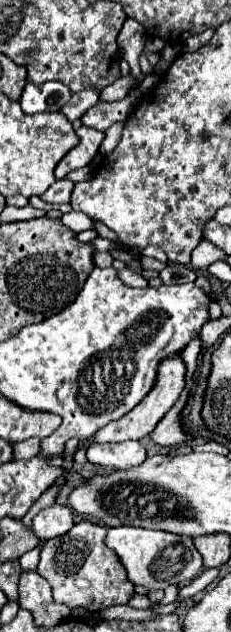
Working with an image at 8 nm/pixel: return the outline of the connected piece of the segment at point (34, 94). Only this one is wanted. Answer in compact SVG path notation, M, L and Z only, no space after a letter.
M46 81L42 85L28 83L20 97L20 105L26 115L52 113L52 111L60 111L70 99L72 99L72 91L66 83L60 81Z

